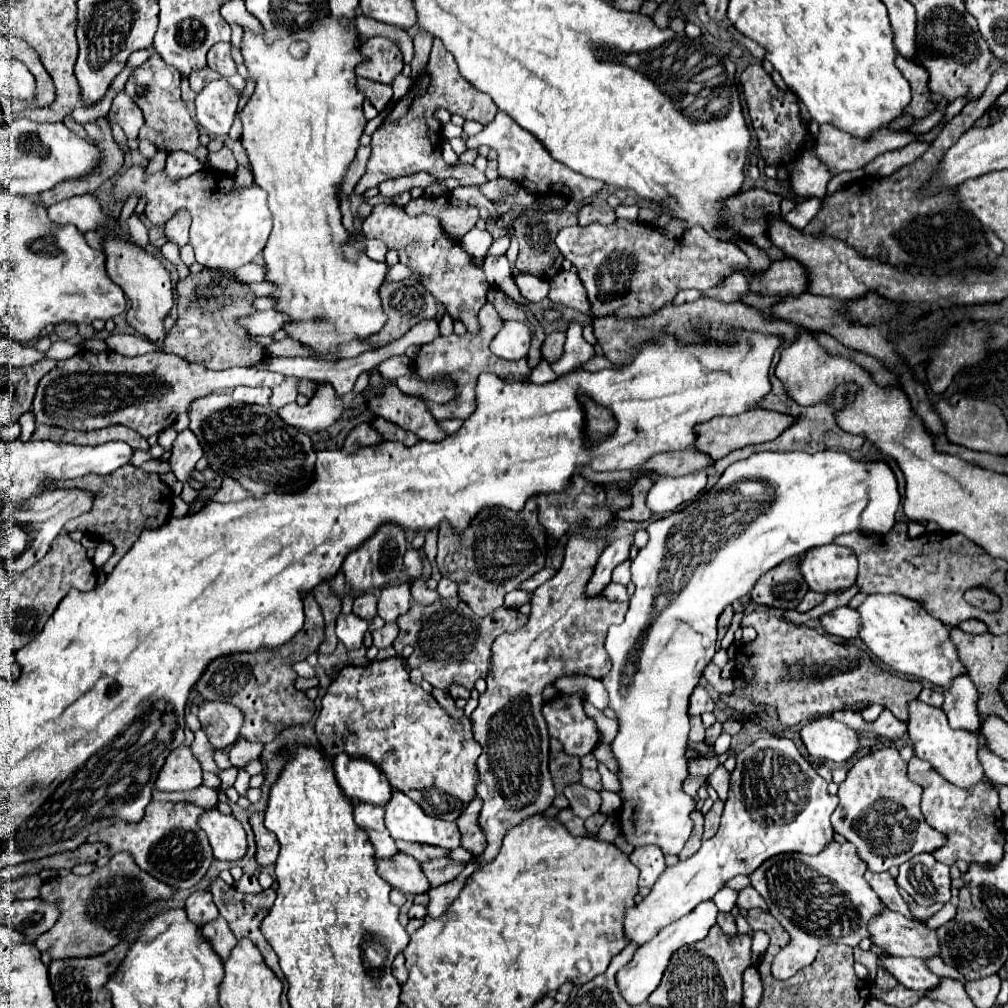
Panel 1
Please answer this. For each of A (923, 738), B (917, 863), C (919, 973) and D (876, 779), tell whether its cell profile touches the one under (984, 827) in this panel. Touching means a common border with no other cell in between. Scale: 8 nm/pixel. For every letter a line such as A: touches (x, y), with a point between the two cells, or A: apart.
A: touches (943, 776)
B: touches (939, 860)
C: apart
D: touches (922, 811)

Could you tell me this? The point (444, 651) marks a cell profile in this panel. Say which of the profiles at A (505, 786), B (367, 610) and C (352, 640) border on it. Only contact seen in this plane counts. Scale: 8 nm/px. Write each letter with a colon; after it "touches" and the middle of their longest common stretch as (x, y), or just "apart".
A: touches (496, 639)
B: apart
C: apart

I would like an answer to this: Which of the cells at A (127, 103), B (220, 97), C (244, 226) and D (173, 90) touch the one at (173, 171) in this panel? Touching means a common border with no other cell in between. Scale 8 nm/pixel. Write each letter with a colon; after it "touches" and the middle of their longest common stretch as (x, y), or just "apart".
A: apart
B: apart
C: touches (183, 176)
D: touches (189, 152)

